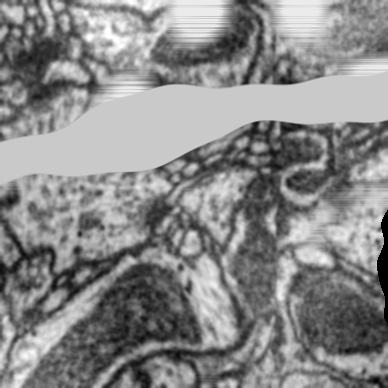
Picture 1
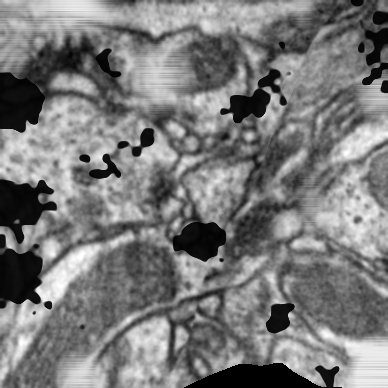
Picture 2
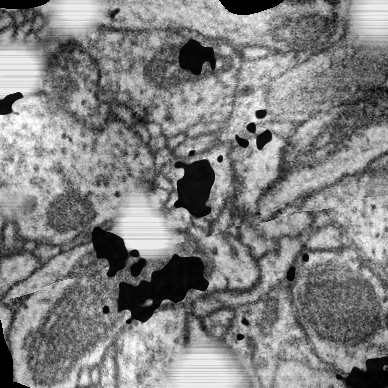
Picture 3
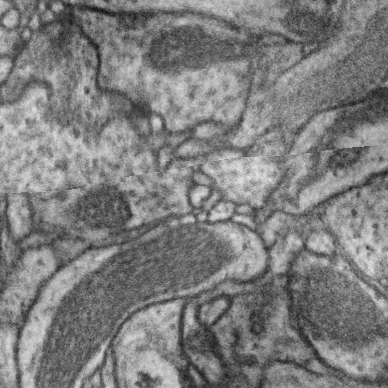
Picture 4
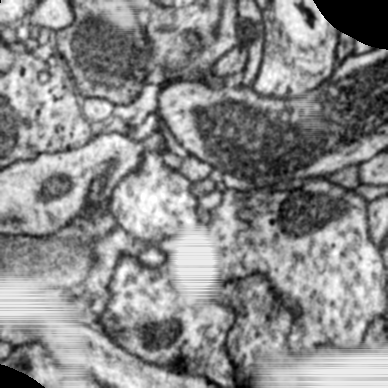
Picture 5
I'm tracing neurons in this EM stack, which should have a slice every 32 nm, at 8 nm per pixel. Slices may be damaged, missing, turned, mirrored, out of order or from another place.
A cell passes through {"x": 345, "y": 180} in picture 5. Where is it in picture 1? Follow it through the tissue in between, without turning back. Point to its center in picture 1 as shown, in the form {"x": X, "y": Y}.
{"x": 82, "y": 274}

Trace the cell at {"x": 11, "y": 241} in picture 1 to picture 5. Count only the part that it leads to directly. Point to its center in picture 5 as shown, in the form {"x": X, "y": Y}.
{"x": 380, "y": 213}

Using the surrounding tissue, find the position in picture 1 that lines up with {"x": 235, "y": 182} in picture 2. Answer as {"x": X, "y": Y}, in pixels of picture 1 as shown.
{"x": 236, "y": 189}

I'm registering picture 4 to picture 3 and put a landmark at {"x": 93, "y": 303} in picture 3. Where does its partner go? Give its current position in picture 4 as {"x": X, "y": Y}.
{"x": 94, "y": 308}

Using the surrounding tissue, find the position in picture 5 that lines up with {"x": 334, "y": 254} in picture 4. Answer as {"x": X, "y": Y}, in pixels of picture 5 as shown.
{"x": 87, "y": 96}

